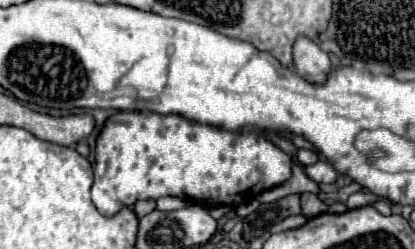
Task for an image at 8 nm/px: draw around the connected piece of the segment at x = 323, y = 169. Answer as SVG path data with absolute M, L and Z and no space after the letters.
M317 161L315 165L305 167L305 173L317 183L333 183L337 177L337 171L327 161Z

